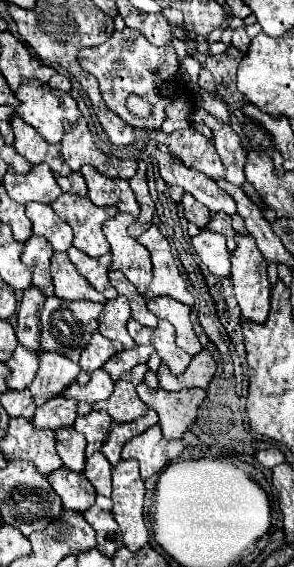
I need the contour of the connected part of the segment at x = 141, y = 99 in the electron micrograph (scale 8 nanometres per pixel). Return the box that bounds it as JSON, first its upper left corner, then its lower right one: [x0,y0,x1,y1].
[78,28,182,130]

